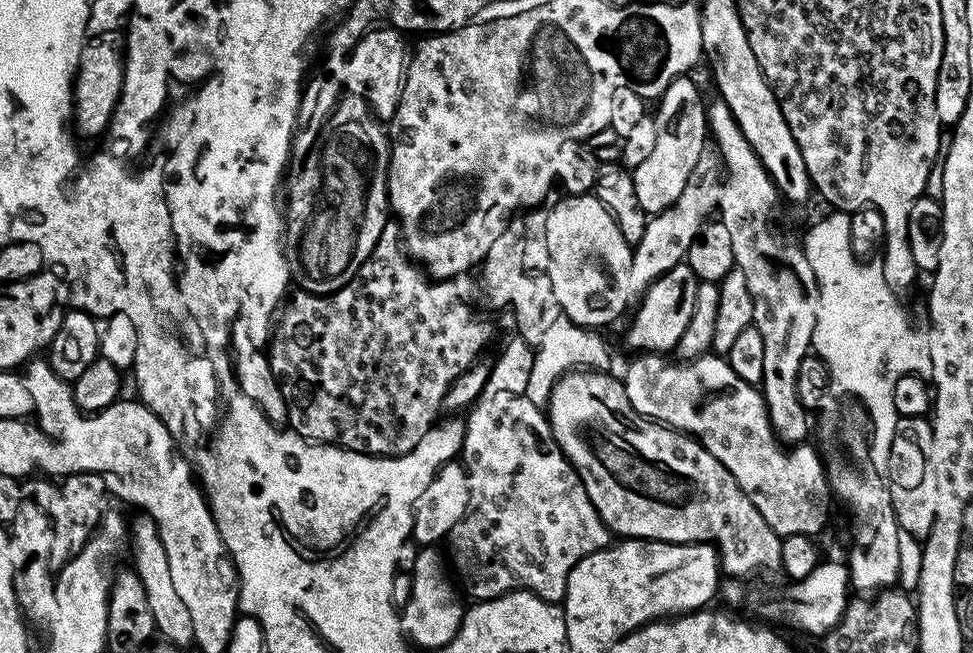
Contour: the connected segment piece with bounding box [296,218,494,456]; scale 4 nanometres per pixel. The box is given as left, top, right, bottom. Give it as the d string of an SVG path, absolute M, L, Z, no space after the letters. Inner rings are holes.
M390 218L384 226L380 240L371 252L371 256L353 271L347 281L350 286L354 286L354 290L352 290L354 292L354 296L352 296L354 310L352 310L352 318L348 322L348 330L318 330L318 340L312 342L314 354L308 354L310 358L306 358L306 372L304 372L304 375L308 376L308 380L312 380L312 384L316 384L316 392L300 392L300 396L302 396L300 398L300 408L304 410L306 416L302 414L296 422L300 424L298 428L304 434L356 446L358 453L366 453L368 456L405 456L406 453L416 451L422 437L437 423L438 414L442 412L443 399L449 387L469 367L477 363L477 360L481 357L479 356L480 352L494 334L494 326L488 319L472 316L472 301L477 297L480 298L482 294L479 281L475 277L474 279L470 278L471 275L468 274L438 281L432 279L411 260L411 257L404 251L401 240L400 225L395 219ZM376 338L378 338L378 354L370 354L370 352L374 352L370 348L376 344Z

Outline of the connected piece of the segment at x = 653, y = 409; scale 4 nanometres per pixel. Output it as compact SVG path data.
M710 352L703 353L690 361L680 362L684 364L670 364L668 360L670 358L661 353L639 353L634 358L629 364L626 374L623 373L622 376L627 400L630 402L633 410L640 416L678 430L683 429L680 428L683 425L684 427L687 425L691 416L699 409L699 405L703 403L705 396L734 389L735 386L742 383L727 359Z

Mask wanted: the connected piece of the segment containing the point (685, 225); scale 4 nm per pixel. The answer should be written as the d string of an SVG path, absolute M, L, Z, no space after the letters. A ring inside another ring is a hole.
M701 158L696 163L696 170L688 180L688 185L682 194L664 212L657 212L644 228L640 241L635 241L632 250L632 265L630 266L629 293L640 294L649 288L663 272L668 272L678 266L687 257L694 238L701 228L709 223L708 216L717 211L720 203L720 189L722 183L721 173L716 173L717 161L715 159Z

